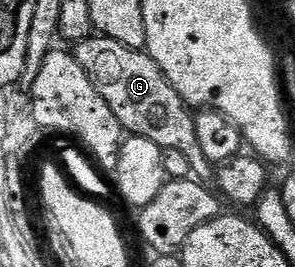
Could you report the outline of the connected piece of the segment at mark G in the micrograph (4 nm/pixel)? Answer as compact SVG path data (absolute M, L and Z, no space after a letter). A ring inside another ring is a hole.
M92 34L74 45L73 55L81 70L89 74L89 82L93 82L97 94L101 94L109 110L117 114L117 122L121 122L124 133L149 138L149 142L157 142L162 149L177 150L189 161L194 179L202 182L216 179L216 169L197 143L197 126L192 109L177 94L177 90L173 90L161 66L153 62L146 50L130 48L108 36Z

